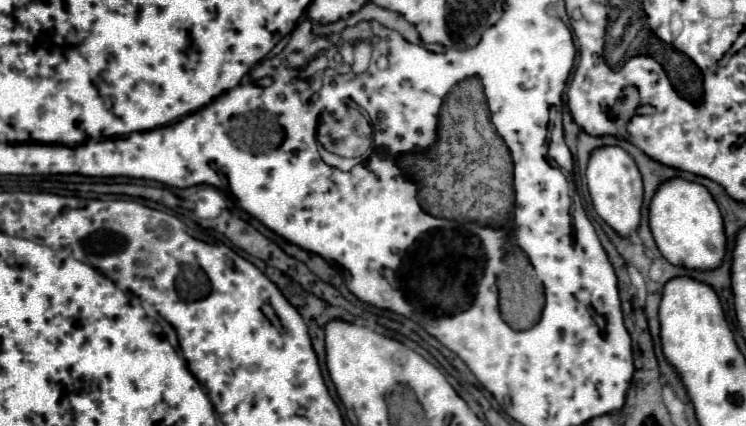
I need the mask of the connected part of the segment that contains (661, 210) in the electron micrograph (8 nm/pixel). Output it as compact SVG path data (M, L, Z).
M680 176L666 180L658 186L648 210L648 224L656 246L670 264L700 270L718 268L722 264L726 250L722 214L712 194L702 184L688 182Z

